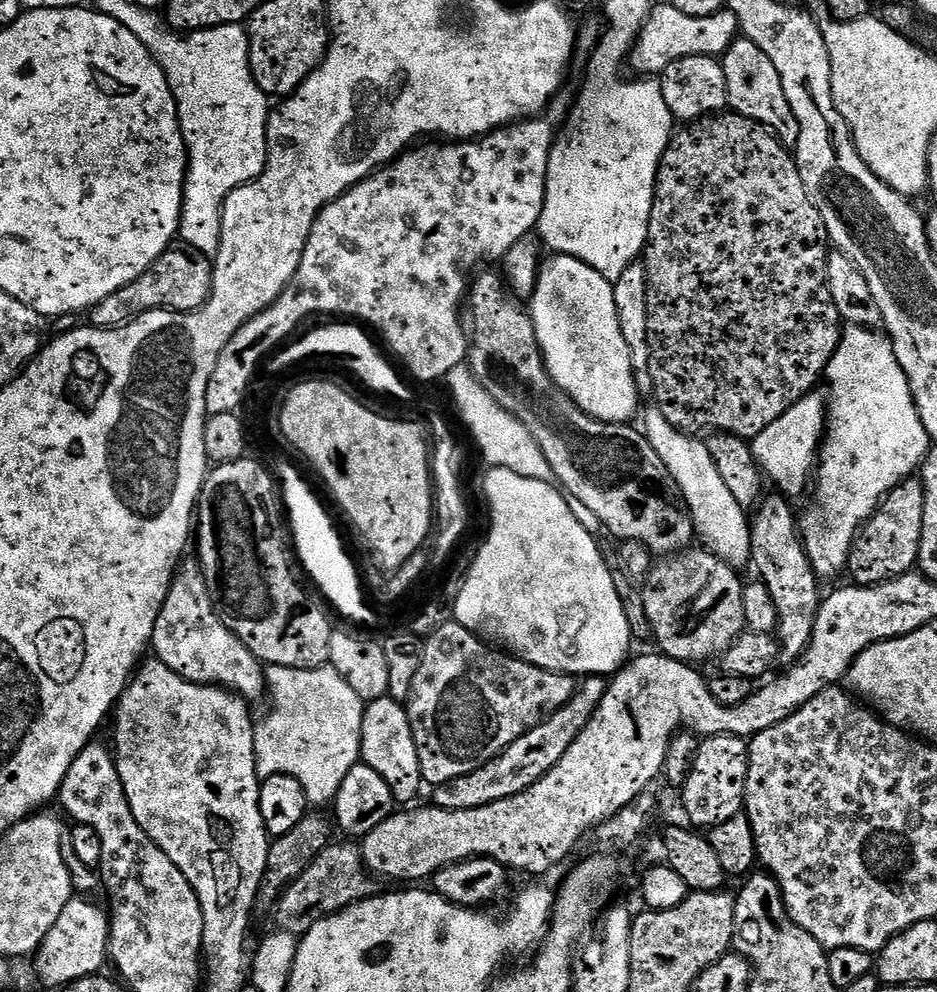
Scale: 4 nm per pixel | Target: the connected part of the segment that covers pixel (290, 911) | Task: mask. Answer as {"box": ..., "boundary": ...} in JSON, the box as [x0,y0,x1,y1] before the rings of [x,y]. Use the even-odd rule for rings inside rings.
{"box":[276,842,373,937],"boundary":[[[333,842],[322,849],[306,866],[301,876],[296,877],[287,885],[288,888],[280,896],[276,904],[276,925],[281,932],[289,932],[298,937],[304,935],[317,924],[319,920],[326,919],[351,904],[357,904],[360,900],[367,900],[373,895],[373,879],[366,873],[362,865],[362,852],[355,843],[344,842],[339,844]]]}

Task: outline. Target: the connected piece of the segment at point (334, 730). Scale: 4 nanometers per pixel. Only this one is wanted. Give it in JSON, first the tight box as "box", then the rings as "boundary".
{"box":[256,664,366,806],"boundary":[[[273,664],[271,665],[271,667],[267,669],[266,684],[267,687],[270,689],[270,696],[272,692],[272,713],[270,713],[269,716],[265,718],[264,725],[261,723],[256,730],[256,772],[257,774],[263,778],[266,776],[276,776],[281,772],[282,774],[286,774],[290,778],[298,778],[298,782],[300,783],[300,785],[302,786],[302,790],[306,794],[306,798],[308,799],[309,805],[324,806],[320,804],[326,803],[327,800],[328,803],[335,801],[336,795],[338,794],[338,790],[340,789],[340,787],[342,786],[342,782],[346,778],[346,774],[350,774],[350,770],[353,768],[353,766],[355,766],[355,764],[361,763],[360,739],[362,738],[362,722],[364,721],[364,710],[366,707],[365,701],[360,700],[358,698],[358,694],[354,694],[354,690],[350,690],[350,686],[348,685],[348,683],[346,683],[345,680],[341,678],[339,674],[337,674],[335,668],[331,666],[325,666],[323,668],[287,668],[286,666],[278,666],[277,664]]]}

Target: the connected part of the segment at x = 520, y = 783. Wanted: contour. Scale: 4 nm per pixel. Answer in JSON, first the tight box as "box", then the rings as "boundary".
{"box":[431,677,605,810],"boundary":[[[587,677],[553,716],[547,717],[536,728],[522,734],[522,738],[518,738],[511,746],[505,748],[499,756],[486,762],[469,776],[454,778],[445,784],[435,785],[433,792],[436,793],[433,794],[431,803],[437,808],[466,810],[505,800],[533,788],[559,762],[562,754],[570,750],[574,738],[582,734],[584,724],[590,722],[594,710],[598,710],[602,702],[605,687],[605,681],[601,677]]]}

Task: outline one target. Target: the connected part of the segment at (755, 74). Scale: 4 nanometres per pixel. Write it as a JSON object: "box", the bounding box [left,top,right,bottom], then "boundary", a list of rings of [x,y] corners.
{"box":[722,38,798,149],"boundary":[[[738,38],[732,43],[722,57],[726,74],[726,90],[728,91],[728,108],[735,115],[745,116],[767,128],[785,148],[795,149],[798,142],[798,118],[794,118],[794,110],[790,110],[790,102],[786,102],[786,90],[782,90],[782,78],[778,78],[778,70],[774,70],[774,62],[754,46],[754,42]]]}

